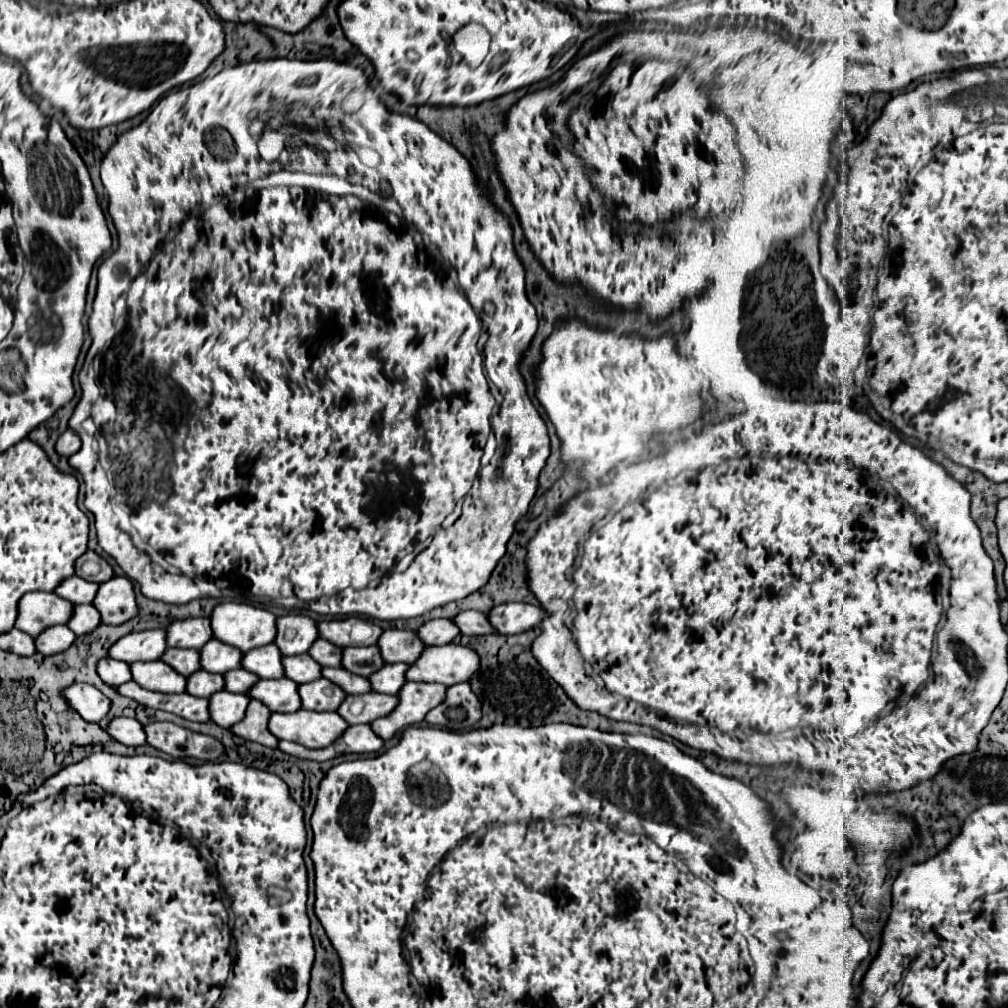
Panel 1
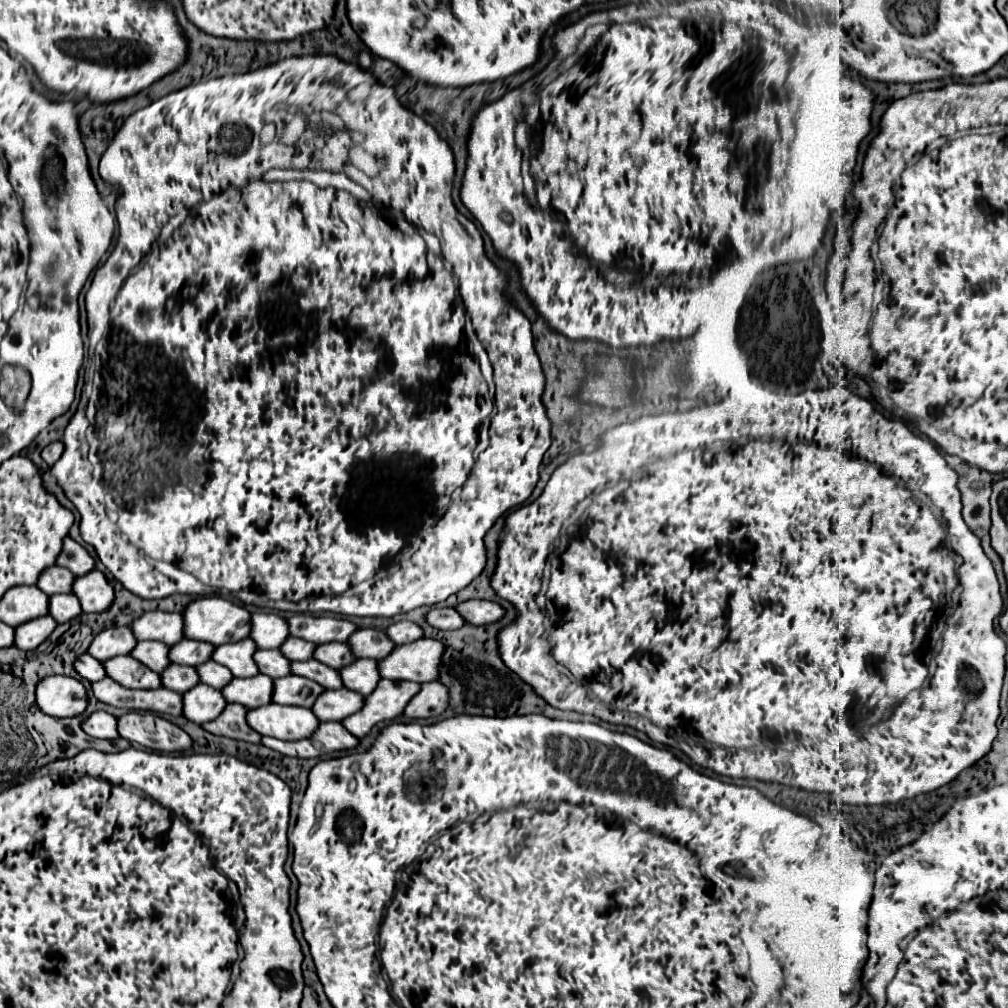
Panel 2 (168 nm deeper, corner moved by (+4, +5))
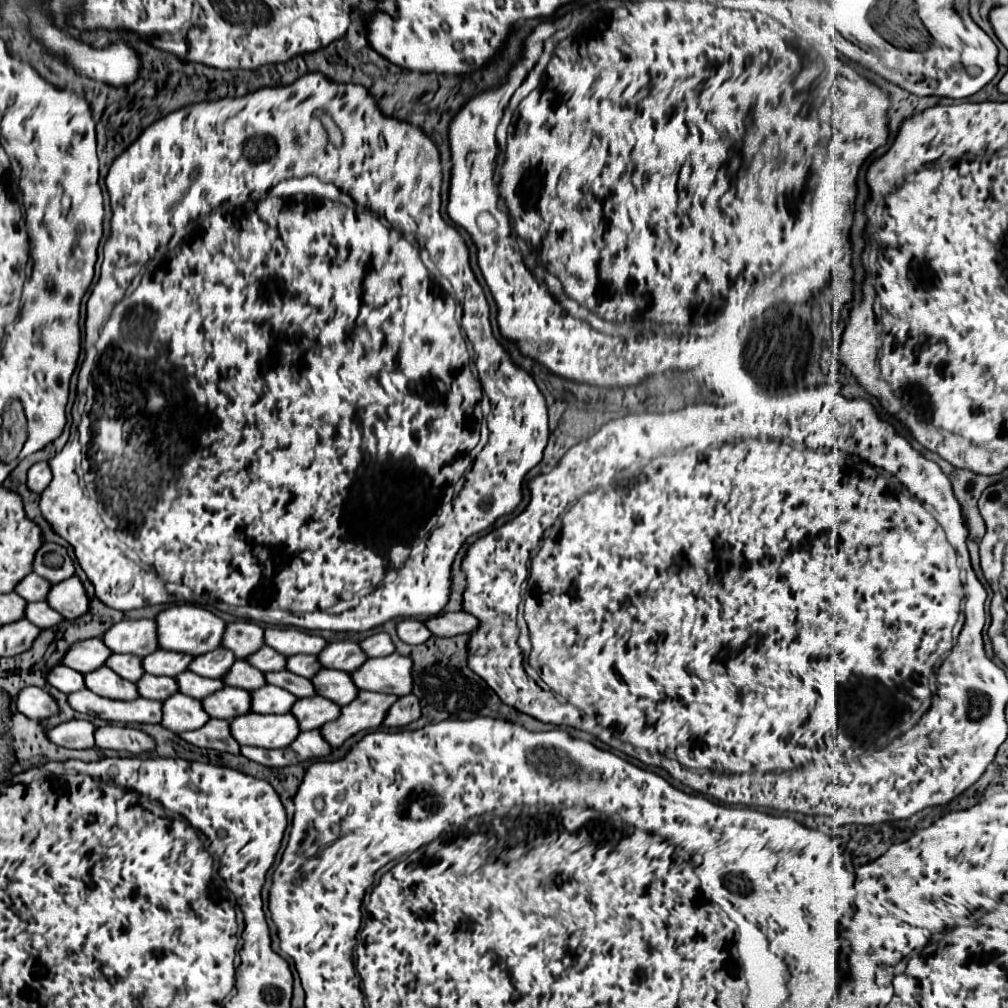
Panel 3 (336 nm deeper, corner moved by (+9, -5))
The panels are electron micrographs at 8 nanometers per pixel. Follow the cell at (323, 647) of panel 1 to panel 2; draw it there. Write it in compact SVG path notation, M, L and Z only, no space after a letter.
M286 638L286 644L282 644L280 652L284 656L290 656L290 660L310 660L310 656L314 654L316 644L310 644L306 640L300 638Z

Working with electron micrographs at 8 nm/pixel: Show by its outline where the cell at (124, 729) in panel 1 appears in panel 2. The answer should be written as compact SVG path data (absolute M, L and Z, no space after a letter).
M94 712L92 716L88 716L82 722L82 730L92 738L104 738L104 740L118 738L116 718L108 712Z

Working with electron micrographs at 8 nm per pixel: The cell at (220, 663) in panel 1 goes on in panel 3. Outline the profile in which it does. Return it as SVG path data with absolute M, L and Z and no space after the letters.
M157 650L157 654L149 654L143 658L145 672L153 676L171 676L171 678L189 670L191 662L193 658L189 658L189 654L177 654L169 650Z

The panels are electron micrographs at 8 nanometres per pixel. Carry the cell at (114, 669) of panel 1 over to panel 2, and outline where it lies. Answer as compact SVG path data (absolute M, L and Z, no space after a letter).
M90 654L78 656L78 660L74 662L74 670L76 670L82 678L86 678L86 680L90 680L90 682L102 680L102 678L106 676L106 672L104 672L104 668L102 668L102 662L98 662L96 658L92 658Z

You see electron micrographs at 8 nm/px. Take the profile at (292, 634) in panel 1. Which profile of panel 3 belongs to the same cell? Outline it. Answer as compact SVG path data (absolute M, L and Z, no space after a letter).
M231 622L225 630L225 648L233 650L233 654L241 660L257 652L265 646L263 628L255 622Z

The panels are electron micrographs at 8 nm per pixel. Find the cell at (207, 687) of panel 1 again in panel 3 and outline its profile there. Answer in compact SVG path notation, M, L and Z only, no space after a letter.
M145 674L141 678L141 682L137 682L137 690L139 690L139 694L143 698L159 700L159 702L165 702L169 696L173 696L175 692L179 692L175 678L153 676L153 674Z

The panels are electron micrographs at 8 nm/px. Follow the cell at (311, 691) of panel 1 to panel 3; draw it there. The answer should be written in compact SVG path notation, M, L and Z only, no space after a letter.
M267 684L261 690L251 692L251 698L253 698L251 710L259 712L259 714L289 712L293 708L293 704L297 702L297 696L289 694L287 690L283 690L279 686L273 686L273 684Z

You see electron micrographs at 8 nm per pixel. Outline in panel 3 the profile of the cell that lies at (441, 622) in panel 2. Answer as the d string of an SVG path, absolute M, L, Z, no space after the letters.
M403 620L403 622L399 622L397 624L397 634L407 644L421 644L427 638L433 636L429 632L429 628L425 626L425 622L421 622L421 620Z

